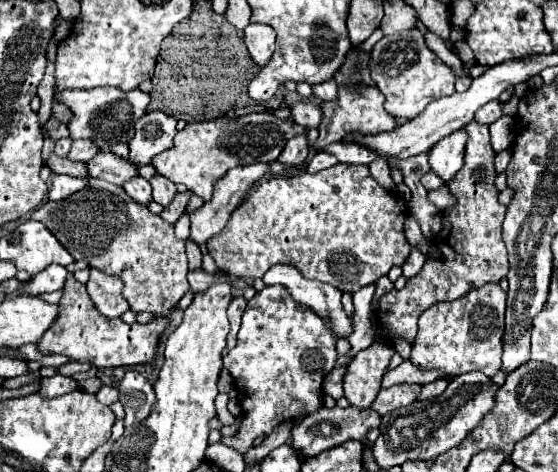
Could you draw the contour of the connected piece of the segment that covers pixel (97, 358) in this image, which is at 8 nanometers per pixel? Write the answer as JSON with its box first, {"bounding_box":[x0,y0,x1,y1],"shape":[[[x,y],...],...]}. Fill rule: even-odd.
{"bounding_box":[36,274,168,368],"shape":[[[72,274],[66,278],[66,286],[62,288],[58,318],[54,326],[46,330],[46,334],[36,342],[38,352],[42,354],[64,354],[76,362],[90,362],[96,368],[134,366],[142,362],[152,362],[156,358],[156,348],[160,334],[164,332],[168,320],[156,318],[148,324],[124,324],[118,320],[108,320],[94,308],[94,302],[86,294],[84,284],[80,284]]]}

